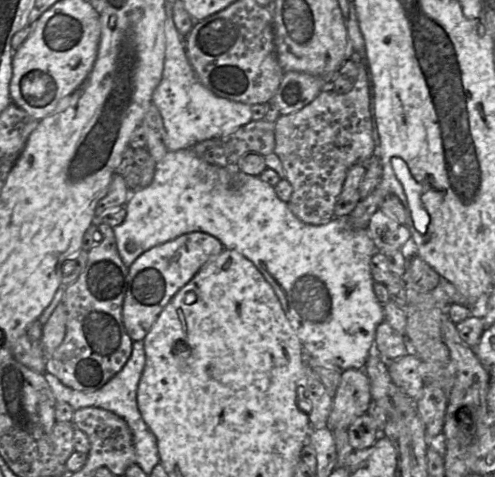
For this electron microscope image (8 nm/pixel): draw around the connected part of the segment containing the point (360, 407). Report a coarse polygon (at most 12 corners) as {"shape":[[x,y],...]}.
{"shape":[[348,369],[333,399],[328,427],[347,429],[367,414],[370,380]]}

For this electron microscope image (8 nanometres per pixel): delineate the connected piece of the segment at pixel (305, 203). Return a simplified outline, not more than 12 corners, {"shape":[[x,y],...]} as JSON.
{"shape":[[367,71],[275,121],[303,223],[332,220],[374,141]]}

